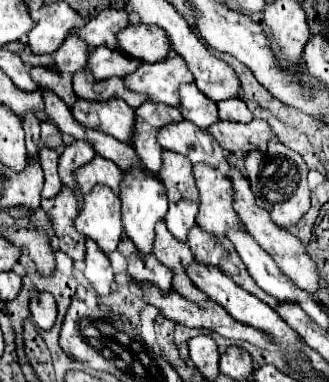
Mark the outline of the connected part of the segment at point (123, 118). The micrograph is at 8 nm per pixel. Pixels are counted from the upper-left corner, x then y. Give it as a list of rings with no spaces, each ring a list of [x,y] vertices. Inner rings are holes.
[[[78,98],[72,108],[72,114],[80,124],[114,136],[120,142],[132,144],[136,112],[122,100],[112,98],[108,102],[88,102]]]

